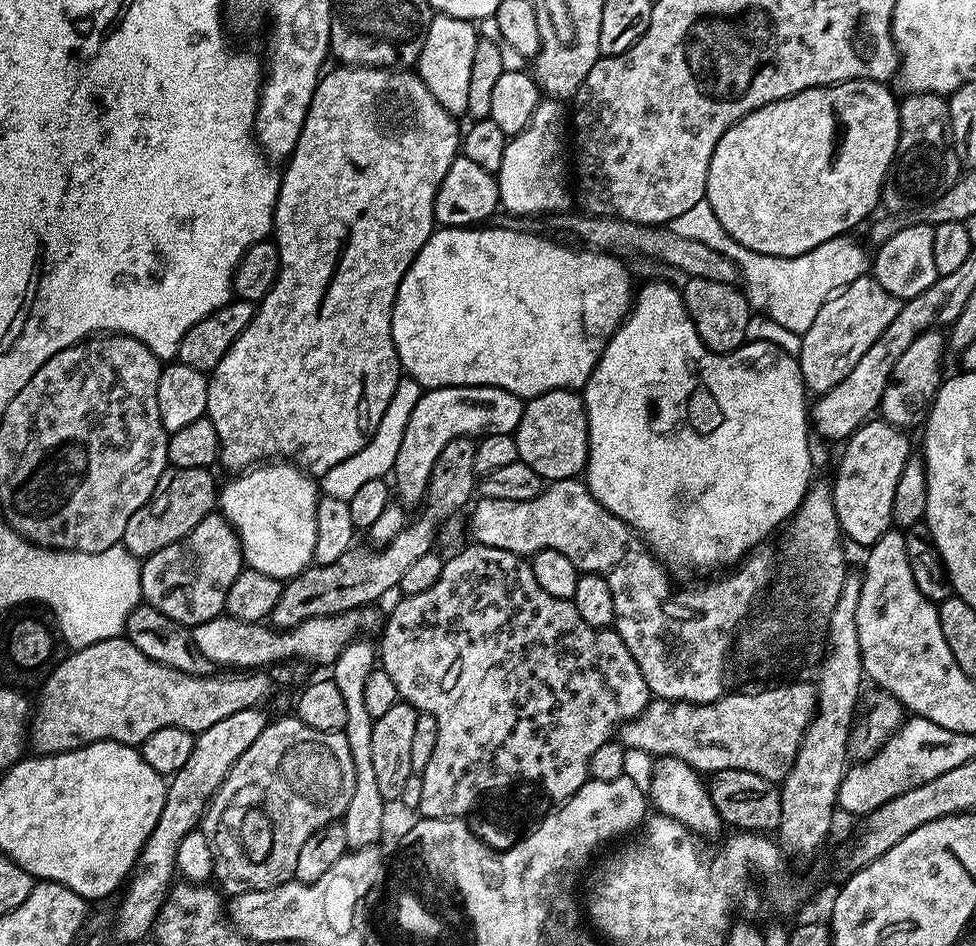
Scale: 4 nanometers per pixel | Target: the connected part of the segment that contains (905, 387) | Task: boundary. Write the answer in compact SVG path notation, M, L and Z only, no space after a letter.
M943 331L923 332L914 338L914 343L898 358L898 366L894 366L894 374L890 374L889 384L882 395L879 415L901 430L912 430L912 427L923 425L928 418L928 409L932 407L932 399L942 383L940 367L944 364L944 348L946 336Z

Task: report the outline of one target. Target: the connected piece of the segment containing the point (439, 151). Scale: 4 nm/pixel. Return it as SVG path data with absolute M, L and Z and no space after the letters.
M336 66L333 72L328 70L321 75L318 86L314 90L314 98L310 102L310 110L306 114L306 122L302 126L302 134L298 138L298 146L292 151L292 155L287 157L286 165L288 164L288 169L283 169L280 177L280 192L276 196L276 209L272 219L274 241L280 255L280 269L277 272L277 278L273 282L272 288L265 294L264 299L258 304L250 326L246 326L246 330L242 330L242 334L234 342L234 346L230 346L230 350L226 350L226 358L222 358L222 362L218 362L216 369L208 376L208 411L206 415L209 420L214 422L214 430L218 430L218 442L220 443L219 467L229 468L229 473L239 474L247 472L247 470L259 465L261 462L268 462L273 458L279 457L281 461L291 462L297 468L303 469L309 476L321 478L332 467L345 462L351 455L358 454L370 442L372 435L378 430L382 416L385 414L388 405L390 405L391 396L394 394L395 388L402 377L400 359L396 353L394 338L392 337L392 311L394 310L396 295L398 294L398 286L402 282L406 270L410 270L418 250L422 250L422 246L431 238L434 231L434 225L436 224L434 198L438 194L438 186L442 182L442 178L446 178L446 170L450 170L450 162L454 162L454 158L462 148L462 128L459 128L456 124L459 124L457 117L451 116L446 110L442 110L442 105L439 104L438 98L434 98L434 94L430 94L430 90L426 90L426 82L422 82L422 78L415 71L401 70L399 68Z

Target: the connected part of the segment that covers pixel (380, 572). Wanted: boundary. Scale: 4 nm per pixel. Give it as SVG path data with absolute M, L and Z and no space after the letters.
M459 436L446 442L446 446L442 446L442 454L438 454L432 467L428 491L425 492L422 507L419 509L421 512L417 516L415 513L409 519L402 534L398 534L394 542L383 546L350 547L346 554L342 554L342 558L338 558L338 562L313 563L305 568L284 584L282 594L278 598L278 606L274 606L272 611L271 623L279 629L293 628L306 618L354 612L375 605L375 600L382 599L387 592L395 593L410 566L436 548L436 531L443 526L444 520L450 519L464 503L467 505L473 499L478 488L478 473L474 466L475 453L476 440L473 437Z

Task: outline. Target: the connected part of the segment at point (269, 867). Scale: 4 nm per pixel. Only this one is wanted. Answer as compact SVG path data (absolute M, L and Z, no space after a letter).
M292 714L282 717L281 720L273 719L269 722L266 730L262 730L262 734L258 734L258 738L254 738L250 750L246 750L242 754L242 758L238 758L238 762L234 762L230 774L224 779L220 789L212 795L208 810L204 814L202 831L206 834L206 842L210 842L210 854L214 854L214 876L217 881L220 879L219 887L225 893L239 894L253 892L255 888L273 888L279 884L289 883L295 877L298 854L302 850L302 845L306 843L306 838L310 838L310 834L314 834L314 830L322 830L322 826L337 823L343 817L346 806L350 806L350 798L354 795L355 774L354 758L350 758L350 746L346 742L343 732L314 730Z

